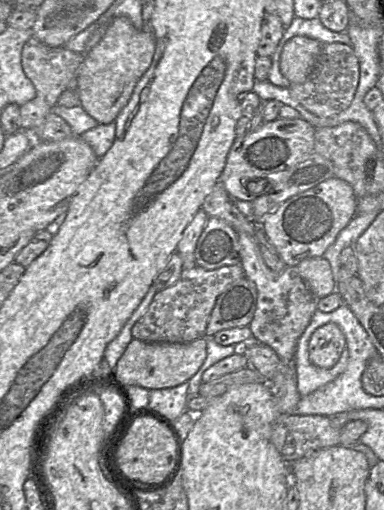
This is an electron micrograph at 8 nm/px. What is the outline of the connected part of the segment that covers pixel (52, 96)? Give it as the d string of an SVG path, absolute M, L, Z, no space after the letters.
M32 36L22 49L22 67L27 78L36 90L33 100L19 106L21 128L24 131L33 130L45 117L52 113L53 107L58 104L61 94L67 90L69 83L77 77L77 70L84 61L85 55L71 51L63 46L51 47Z

